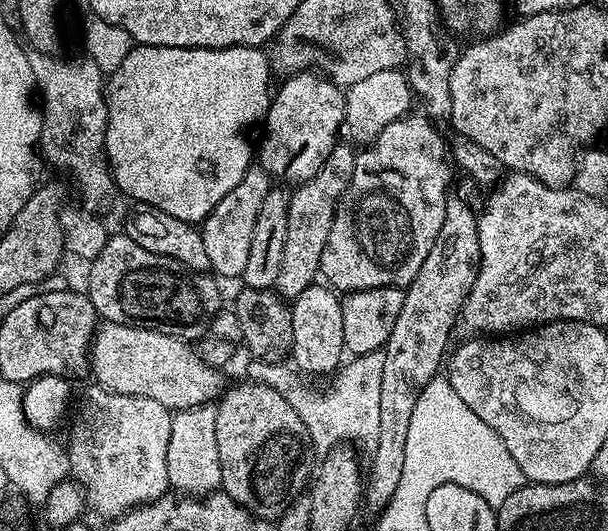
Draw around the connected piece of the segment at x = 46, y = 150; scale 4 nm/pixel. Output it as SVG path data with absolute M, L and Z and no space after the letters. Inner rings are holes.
M37 49L29 52L32 77L40 96L42 112L40 151L49 166L51 163L74 178L86 210L97 212L102 198L115 190L110 161L106 158L108 109L104 76L96 61L89 57L61 59L60 56Z

